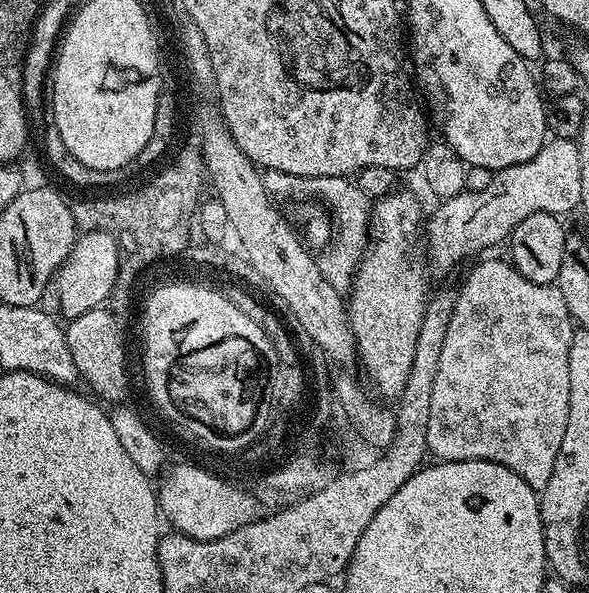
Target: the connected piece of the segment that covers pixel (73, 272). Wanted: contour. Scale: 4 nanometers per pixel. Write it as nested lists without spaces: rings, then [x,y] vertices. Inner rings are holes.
[[[97,229],[83,230],[74,241],[70,256],[62,262],[56,278],[60,289],[60,312],[67,320],[80,317],[80,313],[88,313],[92,309],[103,306],[109,300],[114,289],[115,276],[122,261],[119,251],[118,236],[112,231]]]

